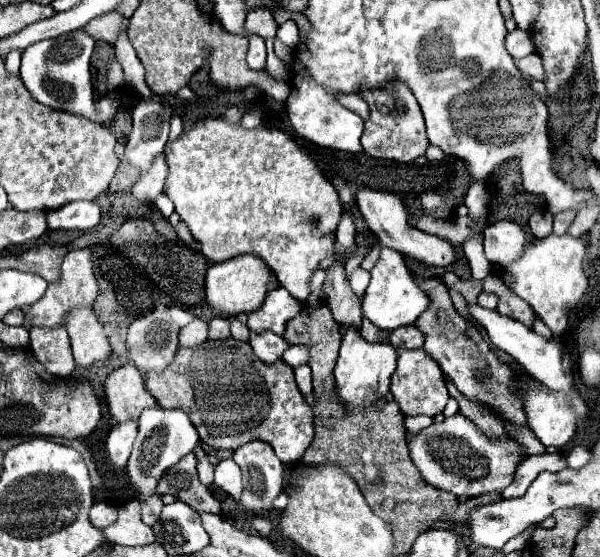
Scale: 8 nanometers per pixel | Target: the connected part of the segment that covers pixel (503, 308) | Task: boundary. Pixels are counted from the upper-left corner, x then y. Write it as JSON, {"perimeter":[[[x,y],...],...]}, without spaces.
{"perimeter":[[[491,276],[491,278],[487,280],[487,286],[491,288],[491,292],[495,292],[495,294],[499,296],[499,306],[497,306],[497,310],[499,310],[503,316],[509,316],[509,318],[513,318],[513,320],[519,320],[519,322],[525,324],[527,328],[533,326],[537,314],[533,312],[533,308],[531,308],[525,300],[517,298],[517,294],[513,294],[513,290],[509,290],[509,288],[507,288],[499,278],[495,278],[495,276]]]}

